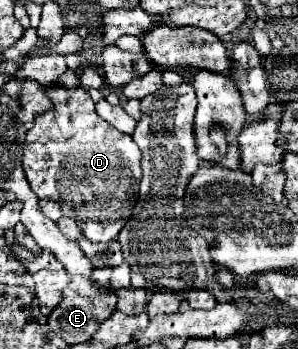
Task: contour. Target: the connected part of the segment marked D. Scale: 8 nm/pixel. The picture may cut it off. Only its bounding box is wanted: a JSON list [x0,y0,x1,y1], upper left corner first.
[23,85,141,243]

